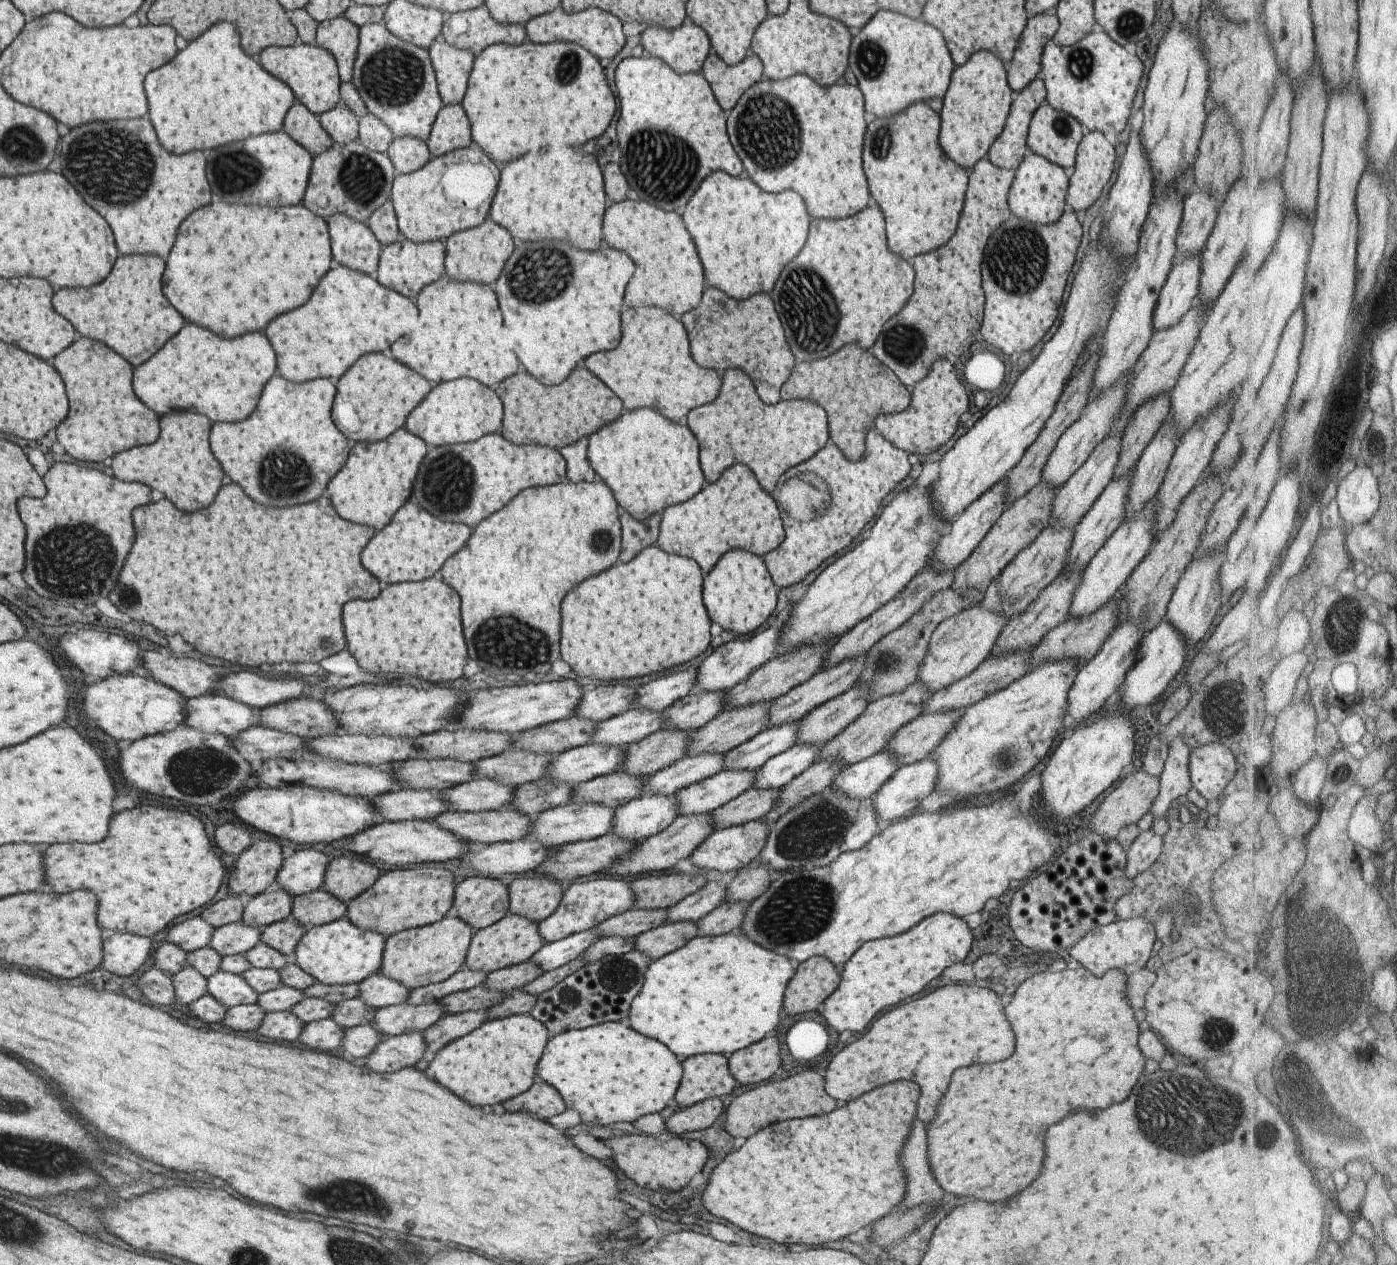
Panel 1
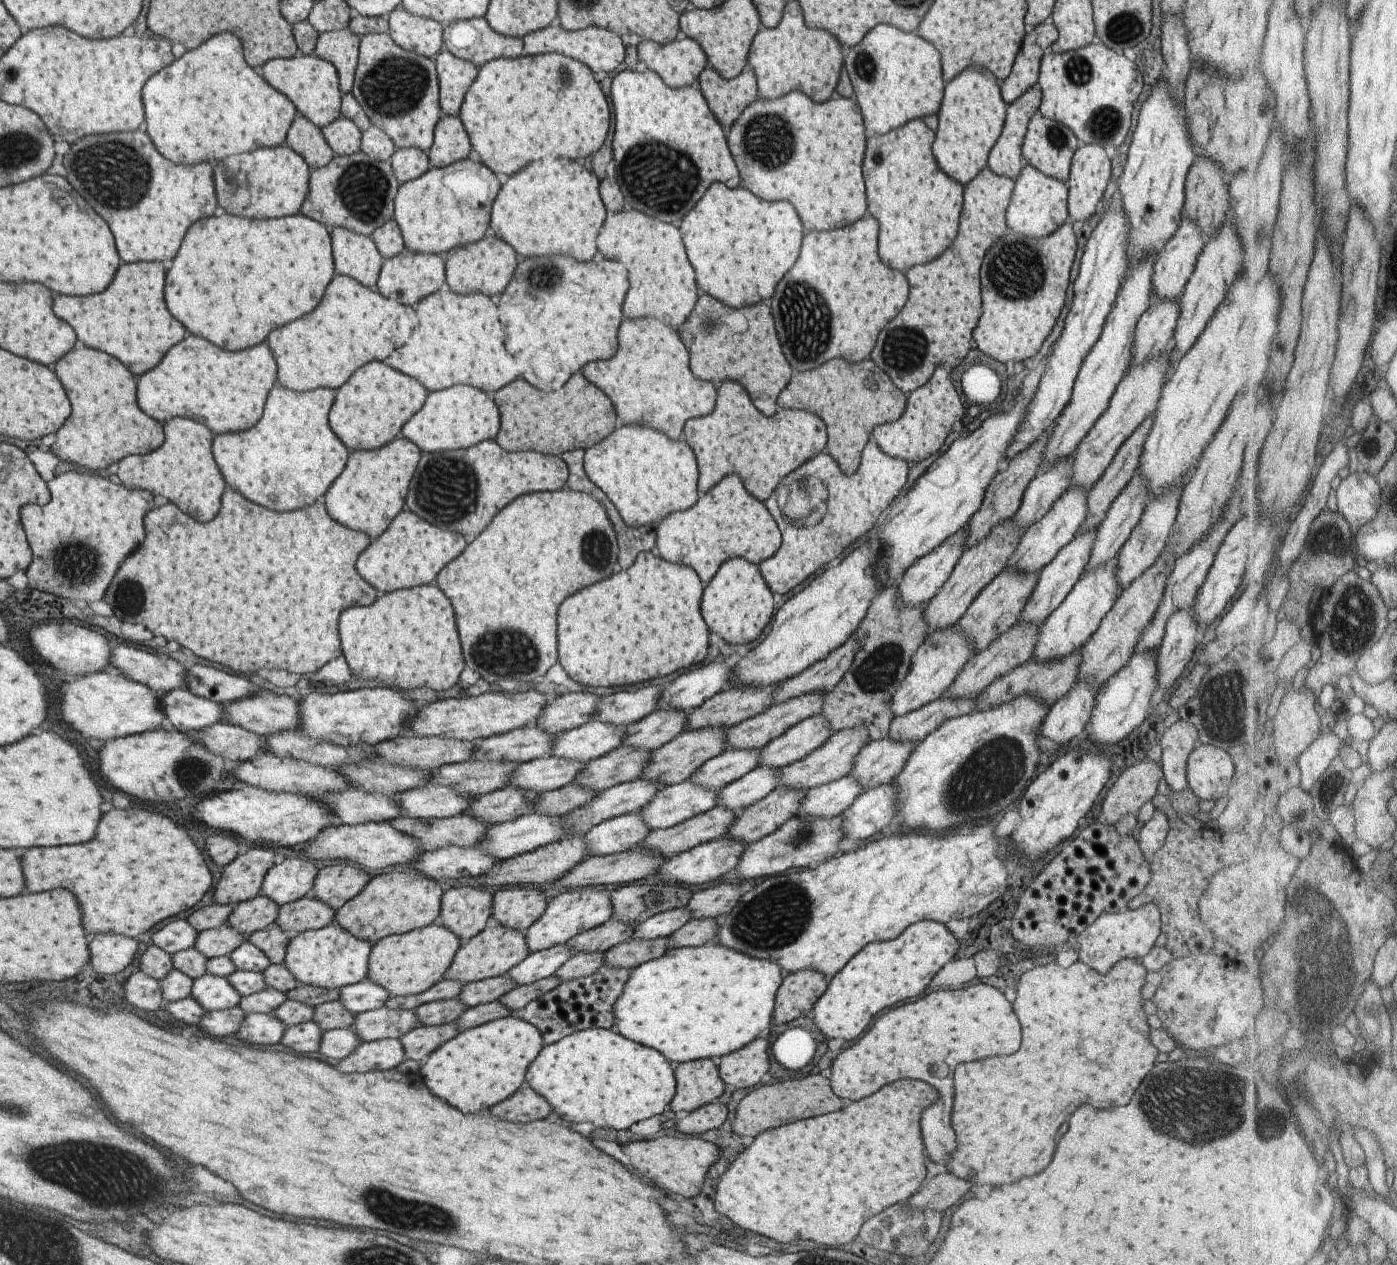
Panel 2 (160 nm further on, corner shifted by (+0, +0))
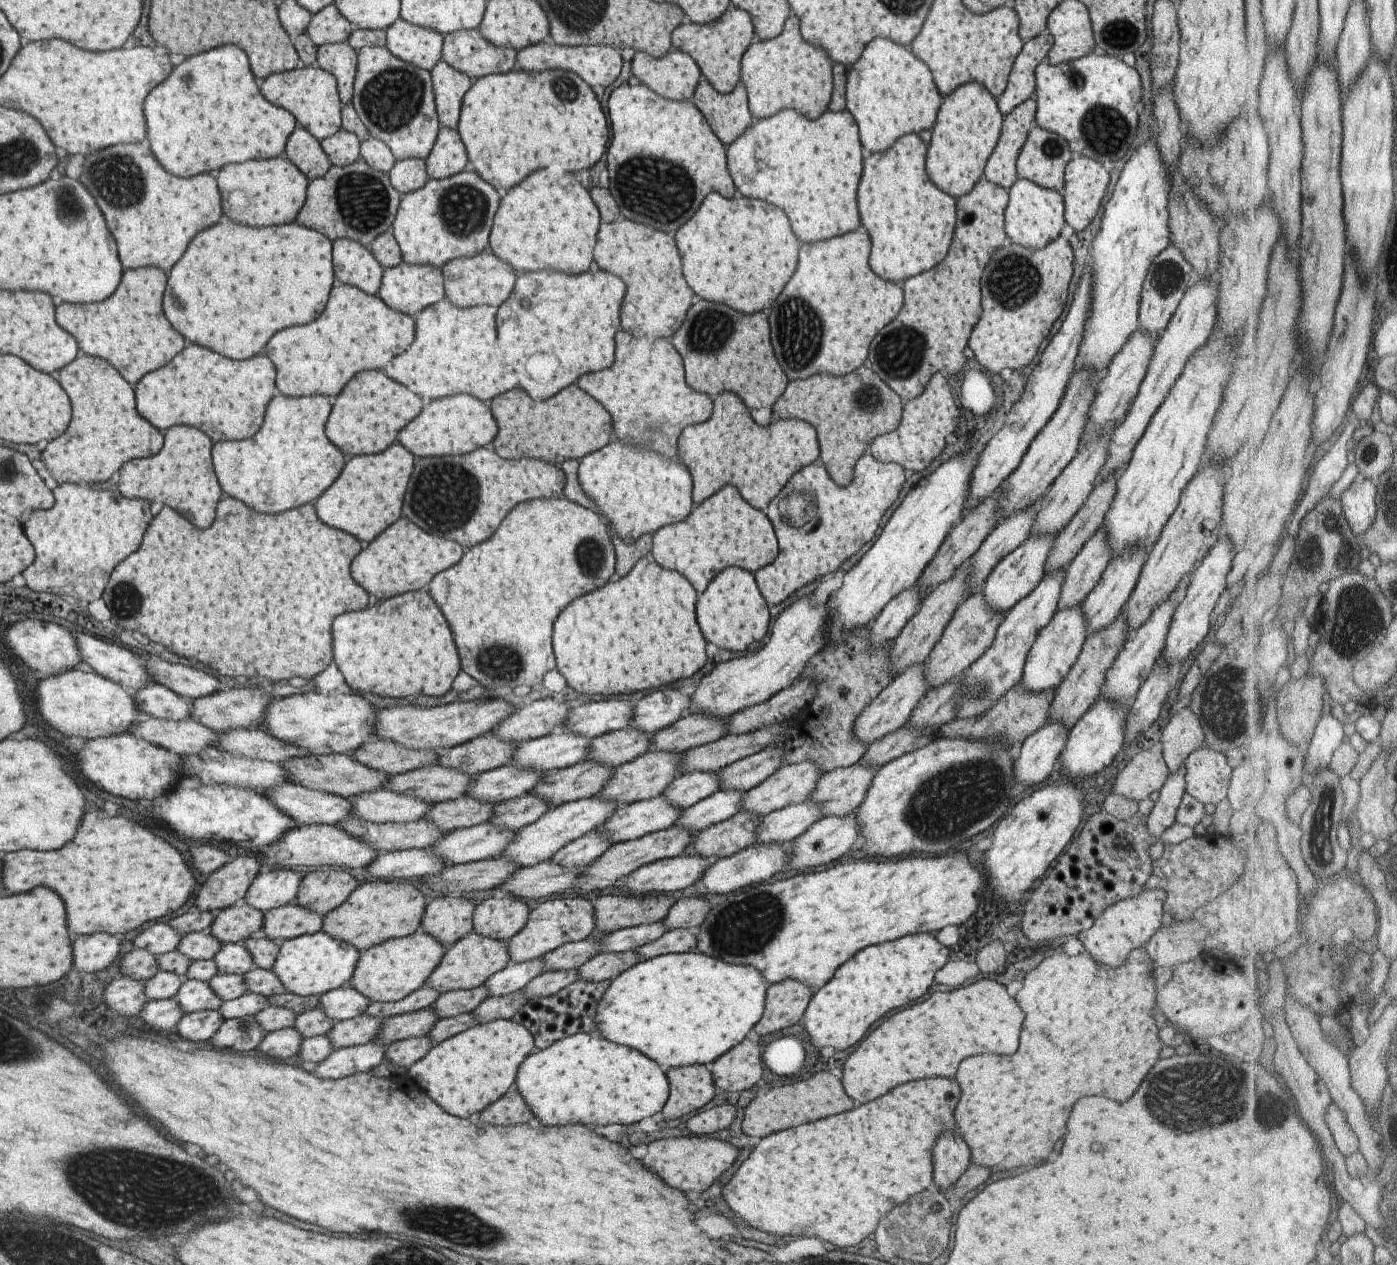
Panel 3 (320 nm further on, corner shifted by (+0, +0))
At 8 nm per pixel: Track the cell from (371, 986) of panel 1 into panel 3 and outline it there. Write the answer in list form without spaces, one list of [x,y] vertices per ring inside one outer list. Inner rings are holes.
[[[347,985],[318,995],[318,1007],[333,1021],[355,1018],[363,1014],[369,1003],[367,997]]]

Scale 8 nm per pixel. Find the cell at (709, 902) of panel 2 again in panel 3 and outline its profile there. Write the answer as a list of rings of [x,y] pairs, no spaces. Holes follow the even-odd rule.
[[[685,897],[675,901],[664,914],[662,925],[665,931],[673,929],[695,930],[701,921],[704,922],[706,912],[710,909],[706,905],[705,897]]]

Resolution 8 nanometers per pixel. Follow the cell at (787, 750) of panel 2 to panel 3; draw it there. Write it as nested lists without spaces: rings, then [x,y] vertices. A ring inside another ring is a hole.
[[[765,748],[728,764],[718,772],[719,790],[739,793],[748,791],[781,766],[781,757],[780,749]]]

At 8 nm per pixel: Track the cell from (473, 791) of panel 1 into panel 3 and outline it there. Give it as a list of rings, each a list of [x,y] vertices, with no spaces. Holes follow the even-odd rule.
[[[375,789],[350,796],[350,814],[370,823],[406,823],[417,821],[431,806],[402,794]]]

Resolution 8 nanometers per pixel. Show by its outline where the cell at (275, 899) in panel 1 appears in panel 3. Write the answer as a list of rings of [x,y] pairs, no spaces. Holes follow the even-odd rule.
[[[240,902],[226,909],[219,909],[207,931],[223,945],[242,943],[247,937],[260,932],[262,918],[262,912]]]

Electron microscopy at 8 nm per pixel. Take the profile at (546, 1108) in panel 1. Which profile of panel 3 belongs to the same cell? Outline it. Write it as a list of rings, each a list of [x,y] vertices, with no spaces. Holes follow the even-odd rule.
[[[511,1085],[501,1098],[497,1098],[493,1104],[489,1104],[481,1114],[481,1120],[485,1124],[501,1124],[501,1126],[511,1126],[511,1124],[523,1124],[529,1122],[533,1116],[527,1110],[525,1102],[519,1098],[515,1085]]]

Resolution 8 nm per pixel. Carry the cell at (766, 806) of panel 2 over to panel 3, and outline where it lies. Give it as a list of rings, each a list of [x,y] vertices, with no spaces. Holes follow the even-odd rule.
[[[743,810],[694,834],[679,856],[696,855],[712,861],[733,855],[754,842],[754,828],[761,817]]]

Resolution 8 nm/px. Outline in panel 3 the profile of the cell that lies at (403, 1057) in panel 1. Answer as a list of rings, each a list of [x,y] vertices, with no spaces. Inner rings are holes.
[[[375,1042],[352,1047],[333,1049],[311,1074],[319,1078],[343,1078],[355,1073],[367,1073],[368,1070],[383,1062],[384,1047]]]

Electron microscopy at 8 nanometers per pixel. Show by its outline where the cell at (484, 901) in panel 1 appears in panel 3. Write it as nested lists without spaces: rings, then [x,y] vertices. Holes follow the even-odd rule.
[[[457,895],[435,898],[424,906],[419,930],[446,948],[472,932],[474,906],[471,900]]]

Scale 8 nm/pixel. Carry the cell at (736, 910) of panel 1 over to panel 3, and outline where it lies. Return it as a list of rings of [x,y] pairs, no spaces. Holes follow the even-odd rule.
[[[673,929],[665,931],[655,940],[641,943],[633,952],[639,961],[644,961],[659,955],[669,953],[686,953],[695,950],[696,929]]]

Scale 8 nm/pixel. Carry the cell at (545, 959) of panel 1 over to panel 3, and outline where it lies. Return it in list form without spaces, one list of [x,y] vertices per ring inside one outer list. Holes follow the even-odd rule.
[[[542,957],[522,963],[509,961],[505,968],[494,972],[482,984],[488,990],[489,997],[502,997],[515,991],[521,991],[523,986],[542,972]]]

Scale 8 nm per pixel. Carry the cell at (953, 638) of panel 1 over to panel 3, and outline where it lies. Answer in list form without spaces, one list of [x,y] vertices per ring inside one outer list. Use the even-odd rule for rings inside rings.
[[[922,664],[910,666],[897,675],[885,688],[858,714],[852,724],[852,736],[860,743],[868,745],[881,737],[896,731],[906,723],[909,713],[915,710],[919,699],[927,692],[922,675]]]

